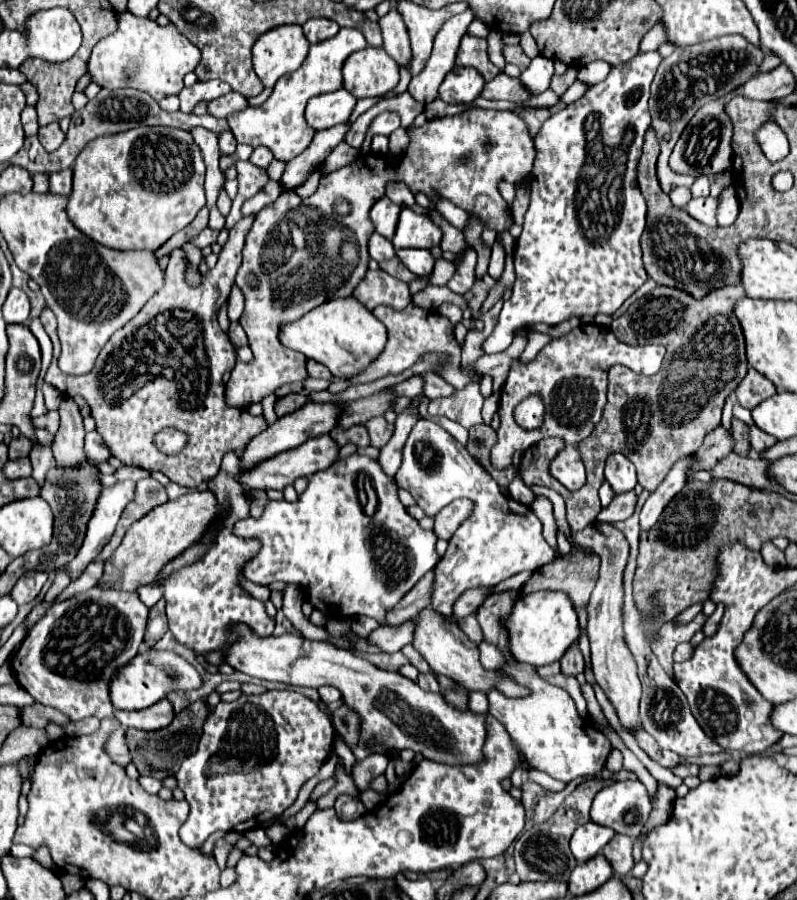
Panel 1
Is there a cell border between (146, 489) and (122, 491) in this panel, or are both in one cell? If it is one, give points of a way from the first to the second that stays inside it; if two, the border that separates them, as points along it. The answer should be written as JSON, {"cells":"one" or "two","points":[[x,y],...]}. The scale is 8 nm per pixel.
{"cells":"two","points":[[96,561],[103,548],[109,543],[109,540],[115,533],[125,508],[135,499],[136,483]]}

